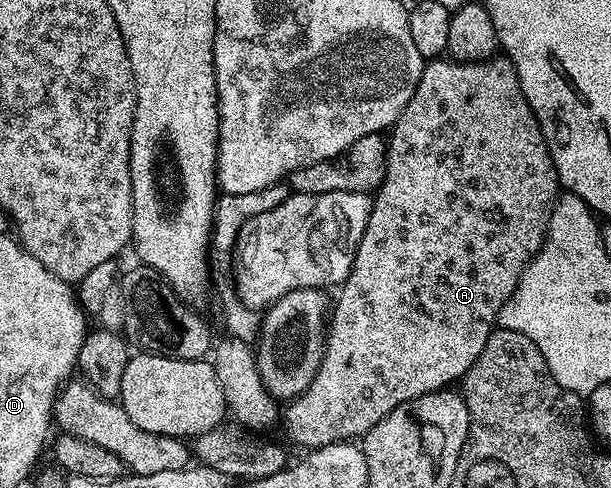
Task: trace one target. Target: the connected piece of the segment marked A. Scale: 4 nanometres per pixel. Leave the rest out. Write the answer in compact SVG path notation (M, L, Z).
M440 56L434 60L428 61L426 65L424 65L423 71L421 72L421 80L417 84L417 88L413 92L409 104L405 104L401 116L395 121L394 126L390 127L389 141L387 144L387 174L383 178L383 183L379 186L378 190L374 191L369 224L365 224L365 232L361 236L361 244L355 253L353 268L349 272L349 276L344 280L342 286L338 287L337 294L339 294L339 299L337 299L336 302L334 299L333 309L329 314L327 337L323 348L323 360L319 365L317 376L311 382L311 387L303 394L300 394L298 398L288 401L285 409L282 411L281 427L283 426L284 432L287 433L288 440L295 446L304 446L302 449L310 452L325 448L334 442L351 442L352 440L362 439L363 435L369 433L378 422L385 420L385 416L389 416L389 412L393 412L393 408L397 408L403 402L413 400L417 396L425 396L434 390L450 387L452 384L458 383L463 379L465 372L469 372L469 368L473 368L477 356L481 356L481 352L489 340L491 331L496 329L501 308L505 304L505 300L509 300L511 294L517 288L519 278L523 275L523 270L530 264L532 258L535 257L535 253L542 248L543 241L547 235L547 225L549 224L551 213L553 212L553 208L555 207L560 193L559 177L555 171L553 160L549 156L549 148L545 144L545 136L541 132L537 116L529 108L529 100L525 100L525 96L521 92L521 80L517 76L517 68L515 65L513 65L506 56L486 58L484 62L457 62L447 56Z

